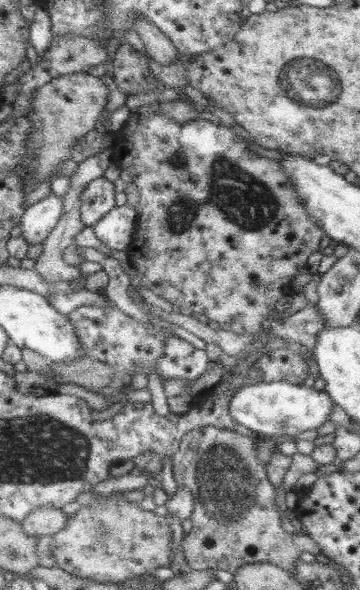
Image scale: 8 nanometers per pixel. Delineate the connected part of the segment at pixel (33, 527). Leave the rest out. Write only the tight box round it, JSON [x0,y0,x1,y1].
[21,507,69,538]

